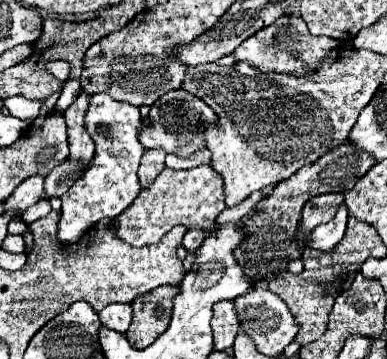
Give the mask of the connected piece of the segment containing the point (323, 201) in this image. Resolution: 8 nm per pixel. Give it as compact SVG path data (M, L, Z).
M320 194L312 200L308 200L308 204L304 204L302 220L300 220L300 234L306 244L308 244L310 234L316 226L332 220L332 216L336 214L342 200L344 200L342 194Z

